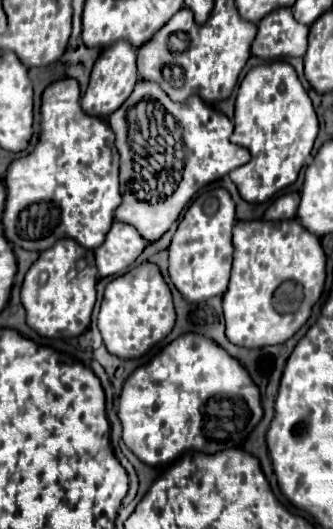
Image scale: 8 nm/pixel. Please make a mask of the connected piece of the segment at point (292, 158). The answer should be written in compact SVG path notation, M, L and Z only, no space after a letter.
M284 61L252 67L238 87L234 133L230 137L232 143L242 145L252 153L252 159L246 165L230 173L242 199L248 203L262 203L280 189L292 185L312 151L316 135L316 111L312 111L312 101L294 67Z

